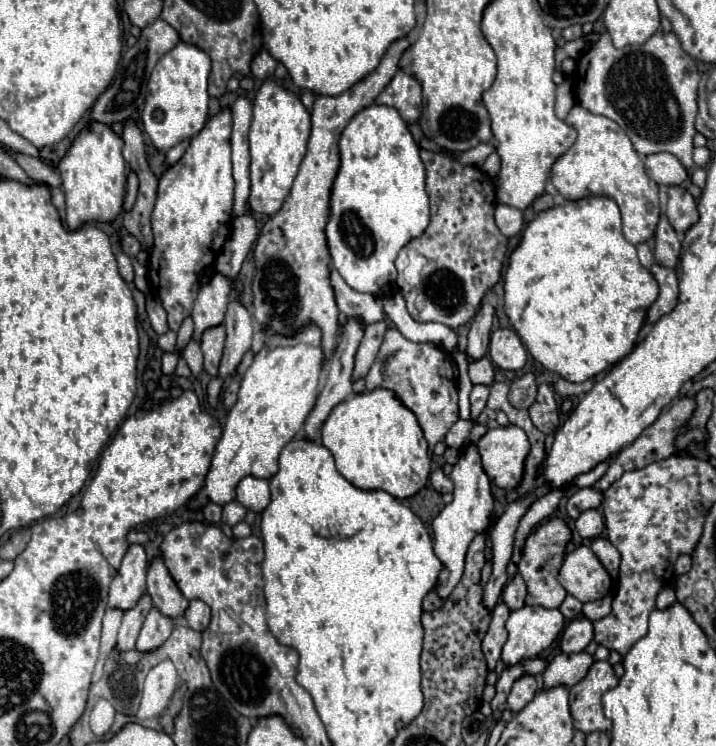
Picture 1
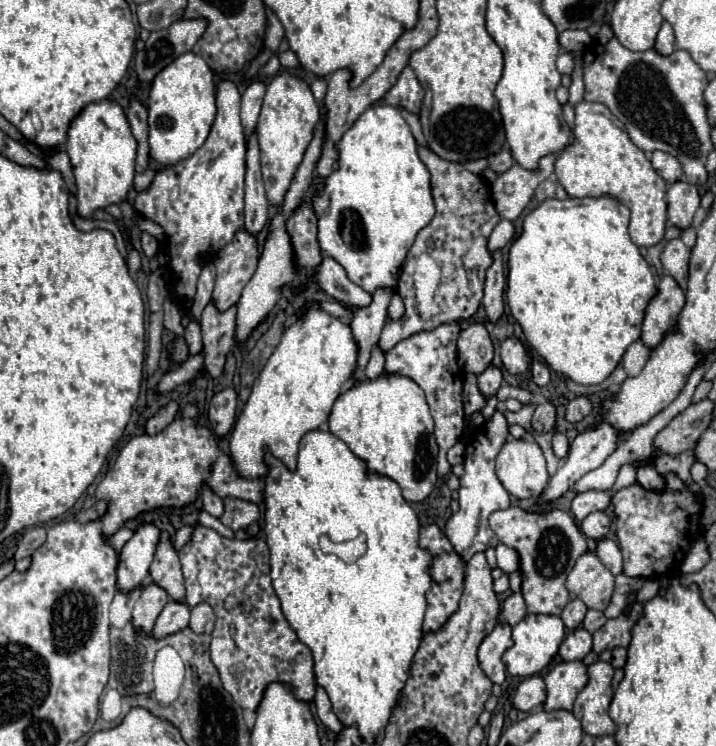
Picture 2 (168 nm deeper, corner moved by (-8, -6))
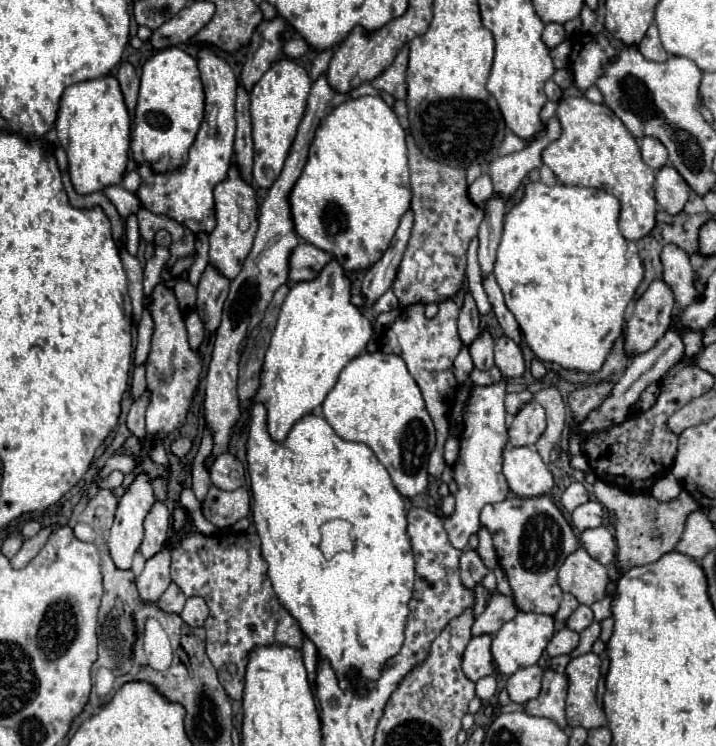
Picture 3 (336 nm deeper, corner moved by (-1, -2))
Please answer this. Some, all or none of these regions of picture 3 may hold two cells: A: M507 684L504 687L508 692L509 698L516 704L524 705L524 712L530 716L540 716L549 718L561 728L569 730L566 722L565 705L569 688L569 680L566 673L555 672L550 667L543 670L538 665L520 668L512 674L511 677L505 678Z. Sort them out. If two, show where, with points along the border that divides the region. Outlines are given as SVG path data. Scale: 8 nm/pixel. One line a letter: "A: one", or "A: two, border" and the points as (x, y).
A: two, border (544, 670), (540, 691), (524, 705)

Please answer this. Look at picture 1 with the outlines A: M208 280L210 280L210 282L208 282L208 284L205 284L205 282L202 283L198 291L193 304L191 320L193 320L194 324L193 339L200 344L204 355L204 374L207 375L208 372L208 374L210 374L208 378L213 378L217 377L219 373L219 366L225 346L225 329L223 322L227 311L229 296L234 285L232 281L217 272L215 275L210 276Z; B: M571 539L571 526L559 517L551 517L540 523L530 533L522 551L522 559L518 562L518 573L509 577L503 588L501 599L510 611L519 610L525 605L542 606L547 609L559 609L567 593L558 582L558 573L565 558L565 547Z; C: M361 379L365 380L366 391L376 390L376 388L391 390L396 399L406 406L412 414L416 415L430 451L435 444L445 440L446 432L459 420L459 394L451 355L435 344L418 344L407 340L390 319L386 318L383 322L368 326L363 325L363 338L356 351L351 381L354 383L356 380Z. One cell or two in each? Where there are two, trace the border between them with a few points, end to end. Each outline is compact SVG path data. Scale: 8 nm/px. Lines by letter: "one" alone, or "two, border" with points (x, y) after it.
A: two, border (222, 325), (206, 329), (200, 335), (200, 342)
B: two, border (519, 572), (527, 588), (526, 604)
C: two, border (392, 325), (384, 331), (374, 361), (363, 378)

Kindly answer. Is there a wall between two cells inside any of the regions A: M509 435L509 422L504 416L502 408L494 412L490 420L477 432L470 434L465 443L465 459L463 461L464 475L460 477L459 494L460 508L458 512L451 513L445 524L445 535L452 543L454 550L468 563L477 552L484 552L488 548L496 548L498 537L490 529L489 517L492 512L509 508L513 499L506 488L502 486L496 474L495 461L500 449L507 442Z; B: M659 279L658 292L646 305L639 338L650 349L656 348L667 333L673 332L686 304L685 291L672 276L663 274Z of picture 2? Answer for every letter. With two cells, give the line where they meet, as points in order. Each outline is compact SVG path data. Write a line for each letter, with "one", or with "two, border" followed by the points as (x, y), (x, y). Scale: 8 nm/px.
A: one
B: one

